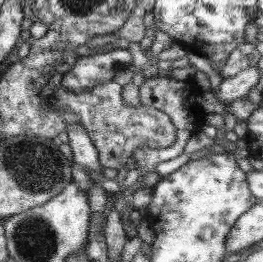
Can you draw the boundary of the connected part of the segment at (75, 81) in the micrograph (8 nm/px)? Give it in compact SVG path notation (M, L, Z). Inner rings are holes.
M114 49L108 54L79 58L72 70L66 72L62 85L70 93L82 93L108 81L124 86L134 82L132 78L136 72L130 52L127 49Z

